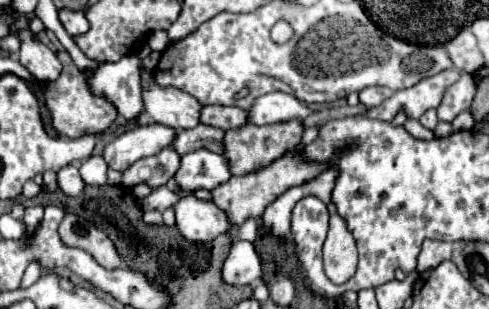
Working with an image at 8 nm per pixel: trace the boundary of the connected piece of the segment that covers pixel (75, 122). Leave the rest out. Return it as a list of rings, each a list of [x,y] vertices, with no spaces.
[[[57,52],[57,58],[63,64],[61,76],[53,82],[47,82],[43,88],[43,96],[45,96],[47,108],[51,112],[55,130],[67,138],[81,138],[85,134],[107,132],[117,118],[117,108],[105,96],[91,94],[85,74],[73,64],[69,52]]]

